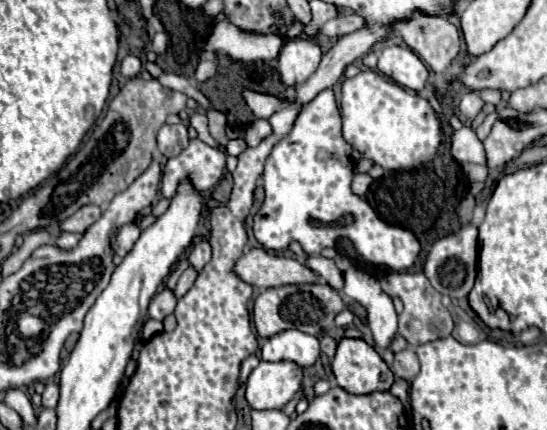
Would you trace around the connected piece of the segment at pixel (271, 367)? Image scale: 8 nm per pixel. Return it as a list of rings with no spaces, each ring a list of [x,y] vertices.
[[[260,361],[246,381],[246,401],[252,409],[282,409],[302,385],[302,367],[292,361]]]

